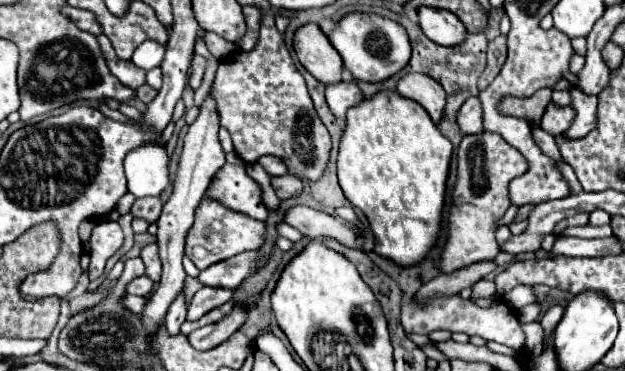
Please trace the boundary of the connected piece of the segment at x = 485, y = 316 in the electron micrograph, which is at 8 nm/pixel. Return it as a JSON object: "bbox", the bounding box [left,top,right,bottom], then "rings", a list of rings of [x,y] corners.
{"bbox":[401,295,525,351],"rings":[[[457,295],[435,299],[435,301],[431,301],[431,305],[417,305],[413,299],[403,299],[401,325],[403,325],[405,333],[419,333],[419,335],[428,335],[435,330],[479,335],[487,341],[497,341],[497,343],[509,345],[517,351],[523,349],[523,341],[525,341],[525,335],[521,331],[519,319],[515,317],[515,311],[503,299],[499,299],[497,303],[493,303],[487,309],[477,307],[473,301],[461,301]]]}

